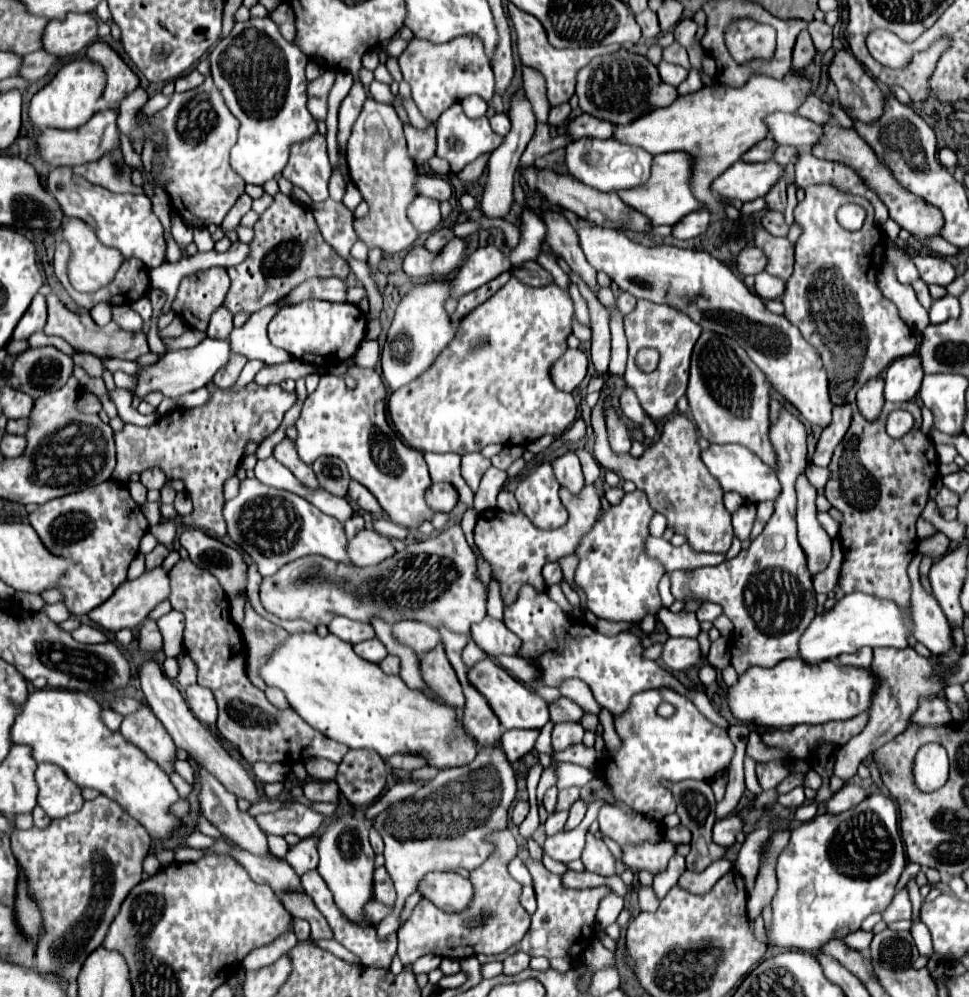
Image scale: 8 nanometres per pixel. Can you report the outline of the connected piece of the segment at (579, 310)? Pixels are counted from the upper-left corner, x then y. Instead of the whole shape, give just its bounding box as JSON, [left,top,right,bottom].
[571,283,591,327]

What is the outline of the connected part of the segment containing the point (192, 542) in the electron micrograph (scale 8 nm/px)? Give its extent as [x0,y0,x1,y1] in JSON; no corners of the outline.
[179,531,247,623]

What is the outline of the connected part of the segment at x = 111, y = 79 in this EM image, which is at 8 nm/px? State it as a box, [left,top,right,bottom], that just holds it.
[87,41,139,107]

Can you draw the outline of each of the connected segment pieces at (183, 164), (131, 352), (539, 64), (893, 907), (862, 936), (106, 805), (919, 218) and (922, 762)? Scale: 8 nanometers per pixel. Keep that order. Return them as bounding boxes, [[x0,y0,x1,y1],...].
[[151,77,245,227],[43,295,149,361],[509,3,619,107],[883,889,913,923],[843,929,873,951],[11,795,151,981],[813,123,943,243],[915,743,949,791]]

